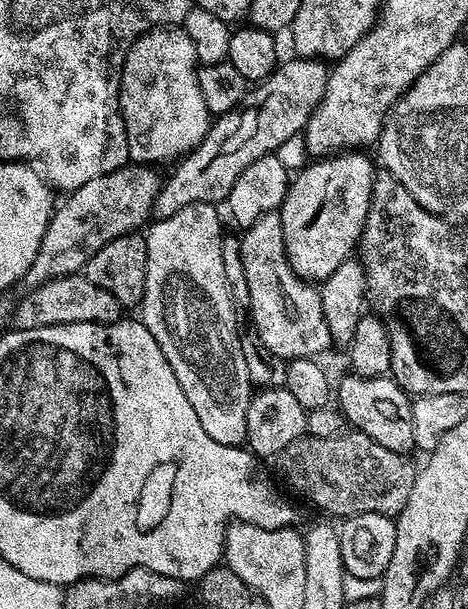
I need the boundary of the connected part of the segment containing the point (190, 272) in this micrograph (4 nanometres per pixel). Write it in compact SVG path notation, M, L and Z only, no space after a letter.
M204 203L201 205L187 205L181 211L177 211L168 217L160 217L154 223L151 230L146 230L147 239L147 274L145 275L145 291L141 302L141 320L143 325L157 339L157 347L165 355L169 367L173 367L173 375L177 375L177 383L181 383L181 391L185 391L185 399L193 411L197 411L197 419L201 419L201 427L205 427L205 435L209 439L217 439L217 443L239 447L247 441L247 417L251 414L251 403L253 400L253 386L249 379L249 371L245 368L245 358L241 355L241 339L239 338L239 325L235 321L235 308L231 306L231 292L225 279L225 259L221 259L221 243L225 236L223 225L219 222L219 213L214 204Z

